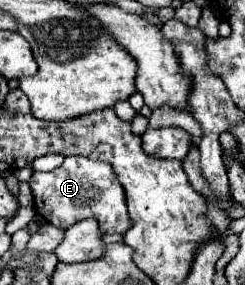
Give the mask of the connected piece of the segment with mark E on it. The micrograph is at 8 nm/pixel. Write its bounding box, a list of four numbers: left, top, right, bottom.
[30,156,130,234]

